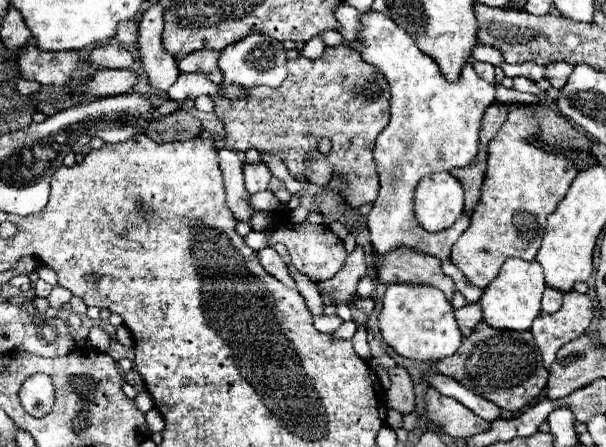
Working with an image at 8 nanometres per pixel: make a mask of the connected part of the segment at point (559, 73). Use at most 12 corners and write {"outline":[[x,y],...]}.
{"outline":[[562,62],[546,68],[546,80],[554,88],[566,86],[572,64]]}

